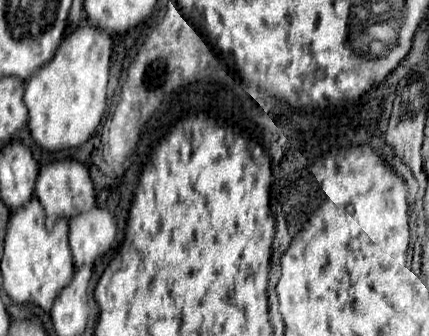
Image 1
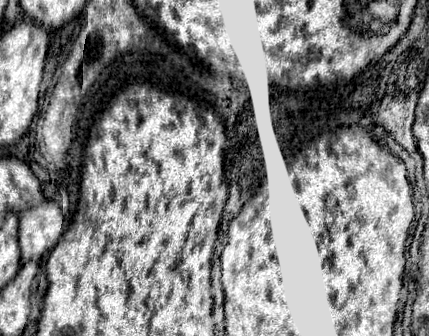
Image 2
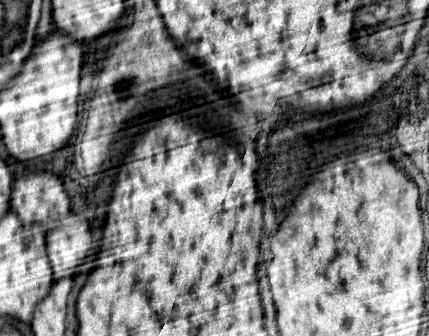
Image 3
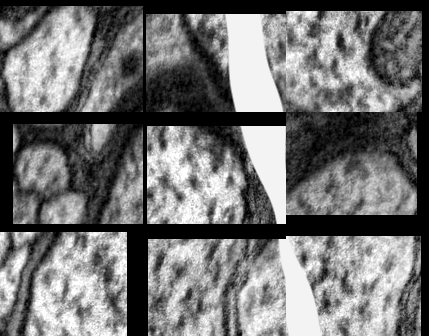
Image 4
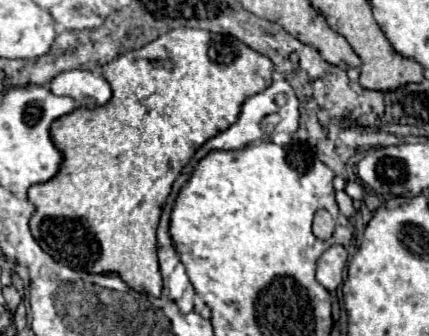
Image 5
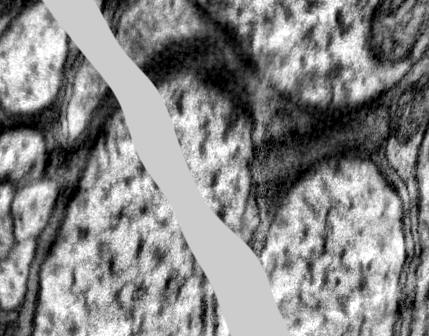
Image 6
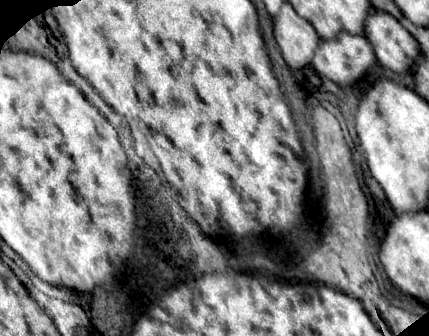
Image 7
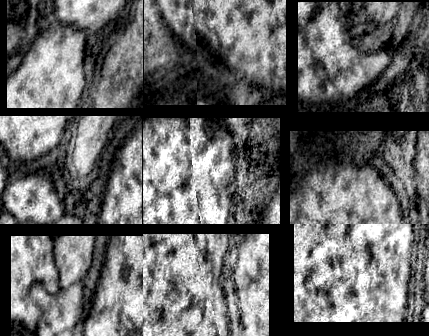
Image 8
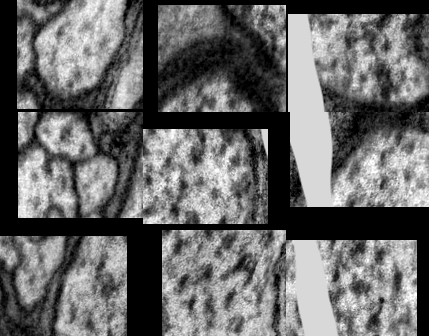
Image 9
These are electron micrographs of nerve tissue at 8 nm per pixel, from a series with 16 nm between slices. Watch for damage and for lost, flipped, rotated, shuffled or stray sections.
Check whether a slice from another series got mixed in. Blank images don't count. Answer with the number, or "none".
5

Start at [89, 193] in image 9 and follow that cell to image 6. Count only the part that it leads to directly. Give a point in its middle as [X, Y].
[32, 210]

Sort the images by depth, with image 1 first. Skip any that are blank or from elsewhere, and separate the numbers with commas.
1, 2, 3, 4, 6, 7, 8, 9

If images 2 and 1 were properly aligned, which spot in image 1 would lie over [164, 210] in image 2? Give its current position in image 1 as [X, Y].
[212, 242]

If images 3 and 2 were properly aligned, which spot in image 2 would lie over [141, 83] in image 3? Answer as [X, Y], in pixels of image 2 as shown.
[106, 46]

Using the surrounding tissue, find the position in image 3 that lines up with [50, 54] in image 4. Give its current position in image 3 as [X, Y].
[41, 89]

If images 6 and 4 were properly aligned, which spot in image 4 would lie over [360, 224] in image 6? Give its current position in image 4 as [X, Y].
[370, 243]

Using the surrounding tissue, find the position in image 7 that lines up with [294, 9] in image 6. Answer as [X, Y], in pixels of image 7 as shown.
[251, 335]

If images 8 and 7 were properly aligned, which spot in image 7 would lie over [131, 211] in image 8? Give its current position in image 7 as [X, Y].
[264, 126]

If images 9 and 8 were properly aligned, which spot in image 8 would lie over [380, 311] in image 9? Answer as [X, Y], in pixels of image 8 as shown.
[356, 281]

